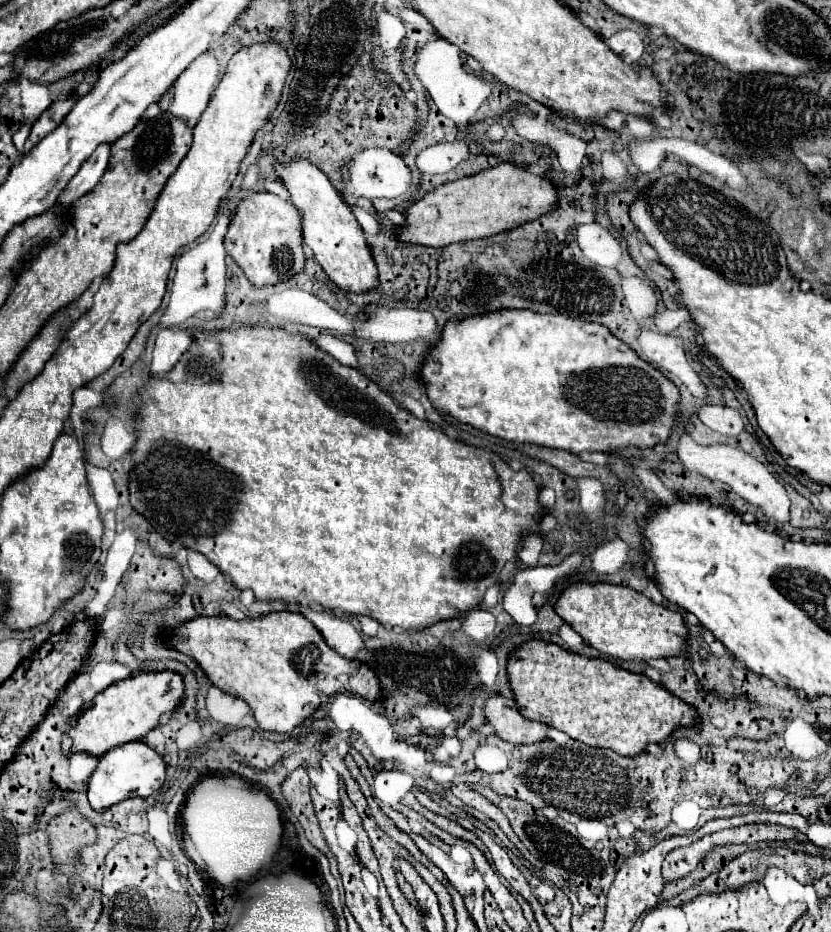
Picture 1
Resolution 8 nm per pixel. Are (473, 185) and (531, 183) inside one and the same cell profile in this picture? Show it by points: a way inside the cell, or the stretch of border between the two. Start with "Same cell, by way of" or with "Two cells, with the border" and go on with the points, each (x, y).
Same cell, by way of (482, 188)

